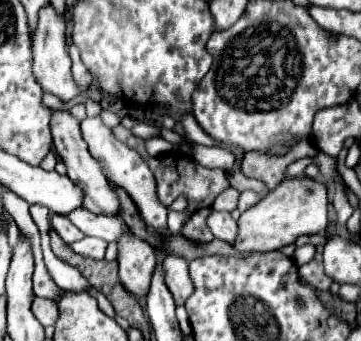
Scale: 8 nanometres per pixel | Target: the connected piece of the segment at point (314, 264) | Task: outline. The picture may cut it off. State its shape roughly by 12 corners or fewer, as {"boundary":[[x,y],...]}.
{"boundary":[[322,253],[298,267],[302,281],[328,291],[334,281],[324,273]]}

